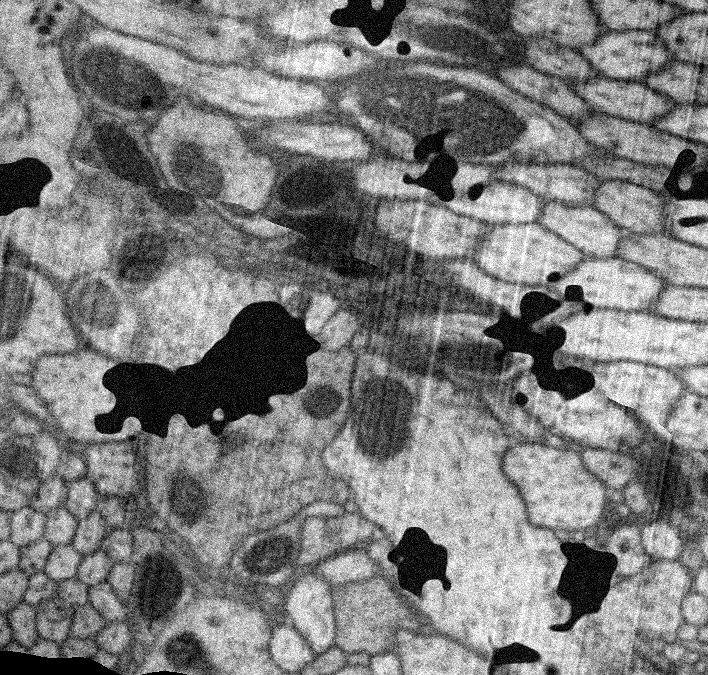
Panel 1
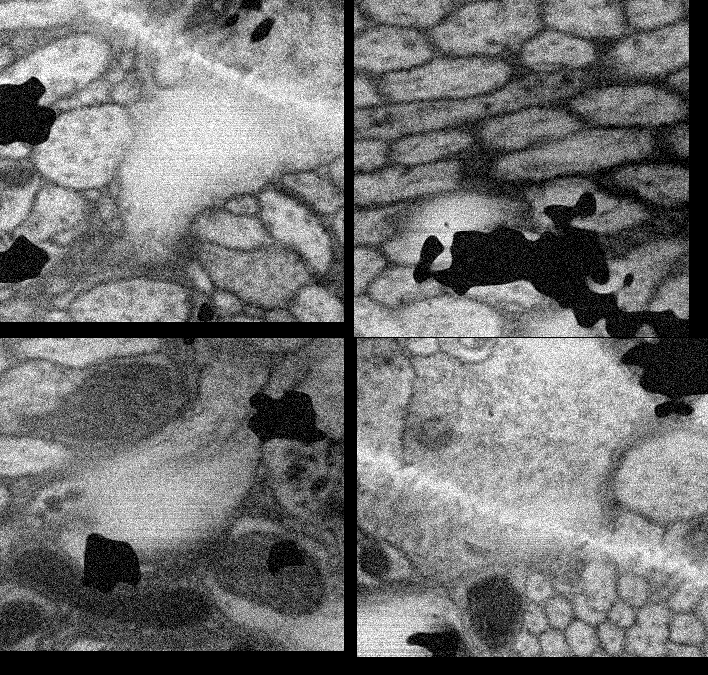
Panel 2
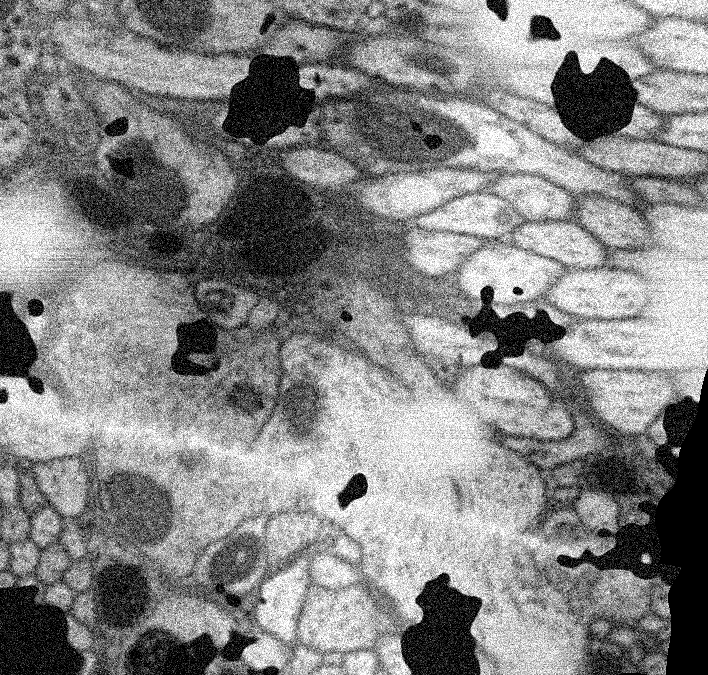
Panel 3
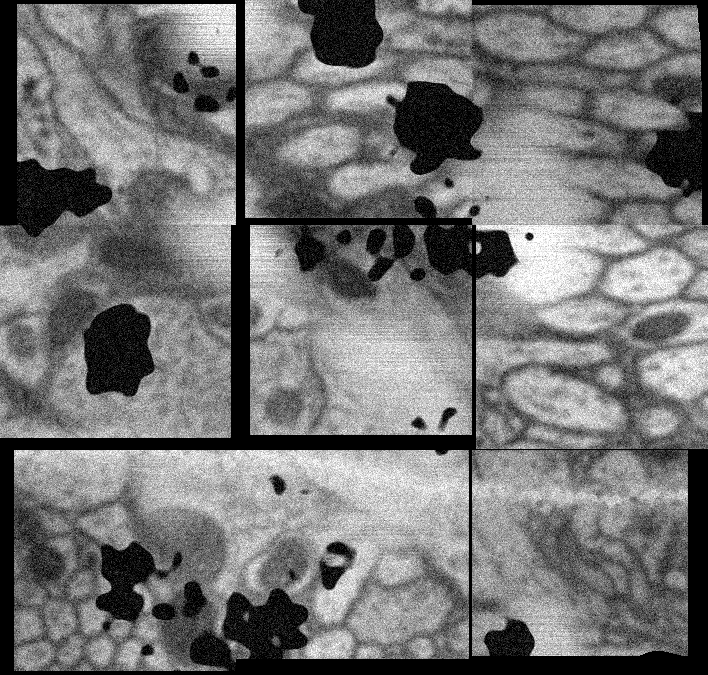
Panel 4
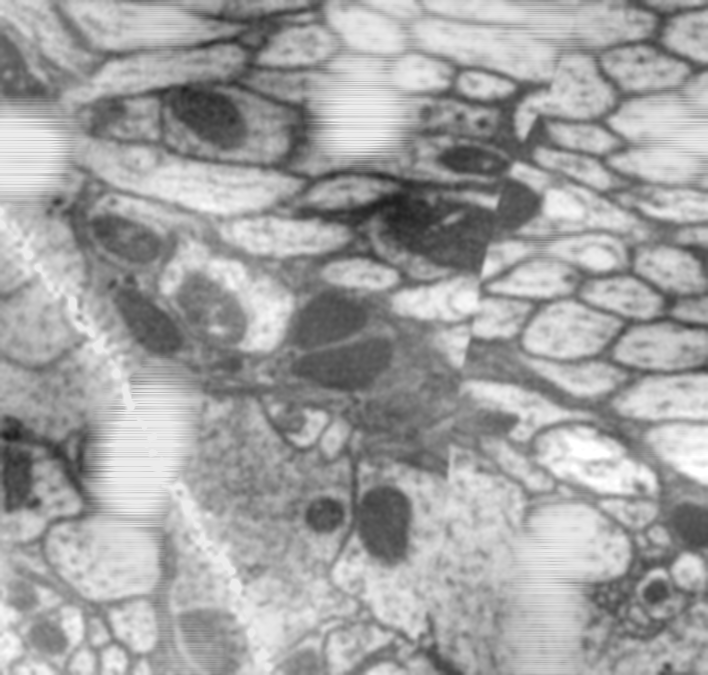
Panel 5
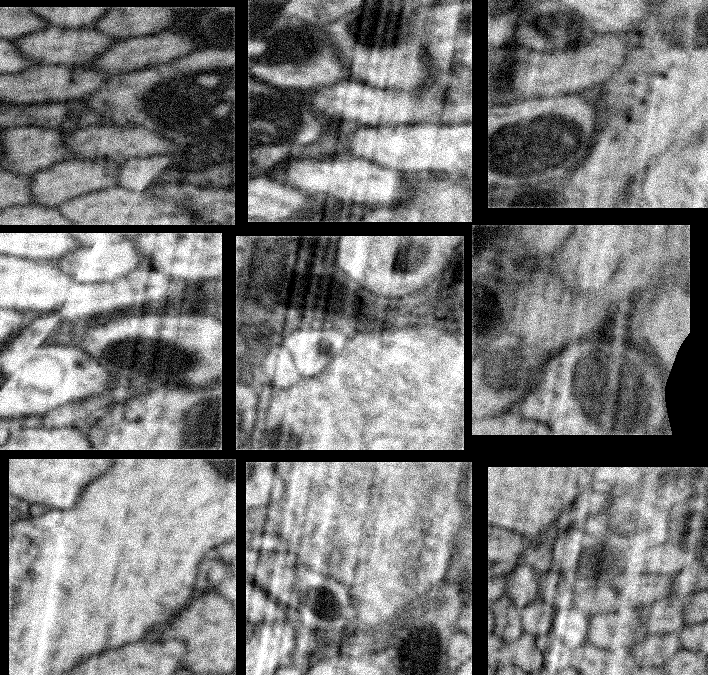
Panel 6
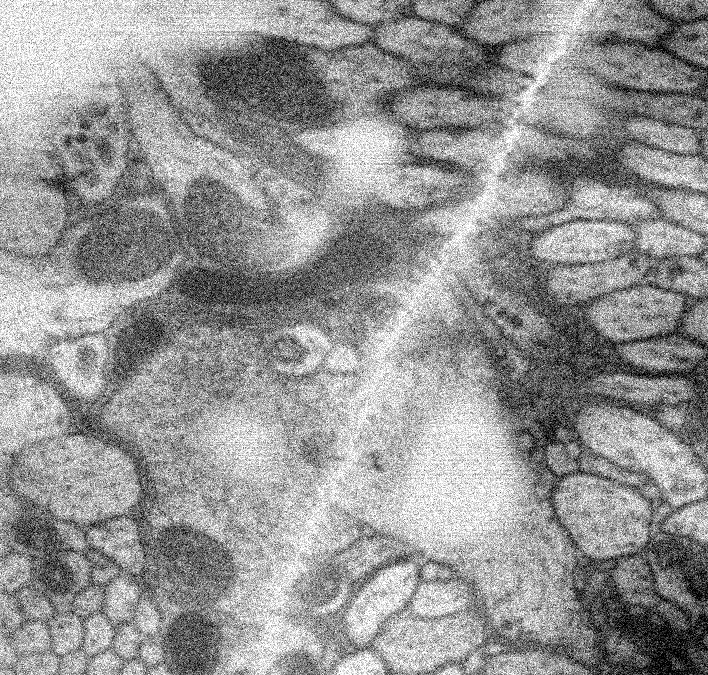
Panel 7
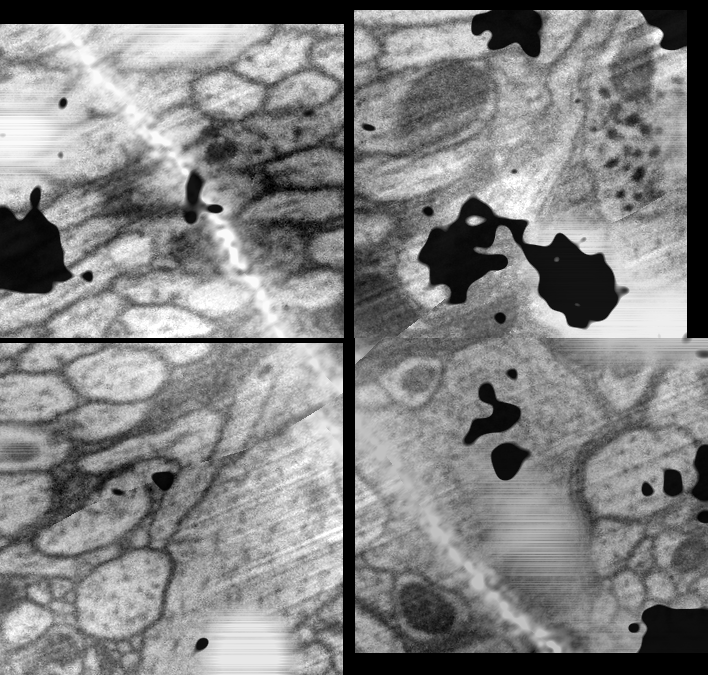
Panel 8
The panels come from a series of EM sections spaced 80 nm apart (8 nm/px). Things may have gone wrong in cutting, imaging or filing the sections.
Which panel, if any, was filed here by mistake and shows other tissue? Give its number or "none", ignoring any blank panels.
none

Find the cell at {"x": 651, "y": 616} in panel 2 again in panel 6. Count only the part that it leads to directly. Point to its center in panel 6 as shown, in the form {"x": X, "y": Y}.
{"x": 569, "y": 626}

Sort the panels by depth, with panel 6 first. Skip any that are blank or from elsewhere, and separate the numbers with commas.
6, 1, 5, 3, 8, 4, 7, 2

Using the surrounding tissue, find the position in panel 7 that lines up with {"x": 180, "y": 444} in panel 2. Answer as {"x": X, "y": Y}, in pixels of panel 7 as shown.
{"x": 222, "y": 123}

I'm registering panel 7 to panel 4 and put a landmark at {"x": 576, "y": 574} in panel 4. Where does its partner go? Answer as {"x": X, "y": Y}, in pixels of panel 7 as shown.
{"x": 623, "y": 626}

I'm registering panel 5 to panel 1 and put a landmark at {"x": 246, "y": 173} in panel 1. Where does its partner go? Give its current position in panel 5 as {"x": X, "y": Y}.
{"x": 262, "y": 314}

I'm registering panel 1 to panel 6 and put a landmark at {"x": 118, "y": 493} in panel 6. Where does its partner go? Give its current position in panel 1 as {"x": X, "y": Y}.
{"x": 485, "y": 498}

